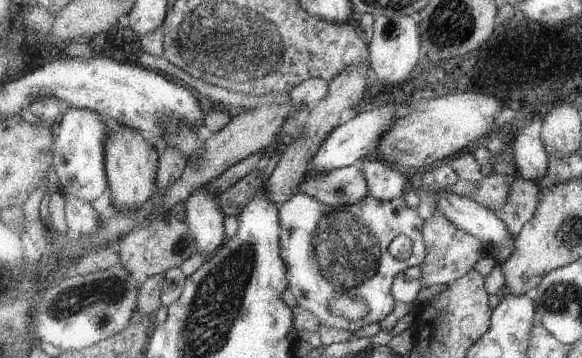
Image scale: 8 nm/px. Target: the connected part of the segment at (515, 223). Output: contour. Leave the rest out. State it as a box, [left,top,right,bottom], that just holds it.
[493,176,546,237]

